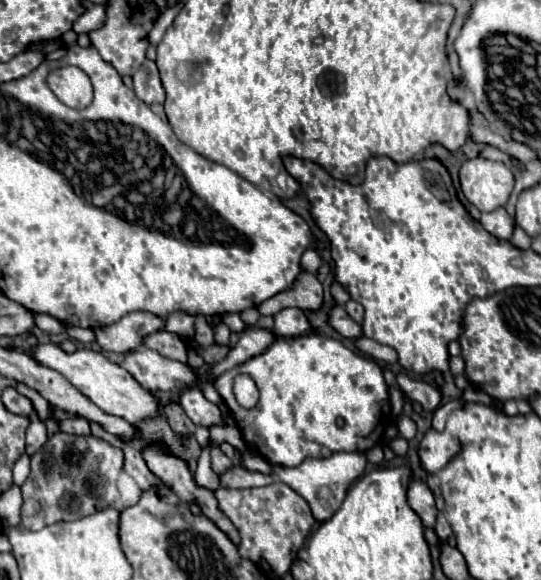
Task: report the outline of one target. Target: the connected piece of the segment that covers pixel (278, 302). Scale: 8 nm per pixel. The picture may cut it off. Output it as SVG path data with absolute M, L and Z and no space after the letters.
M302 271L292 289L278 293L260 305L260 315L276 315L288 307L296 307L302 311L318 311L322 303L324 303L322 283L312 273Z

